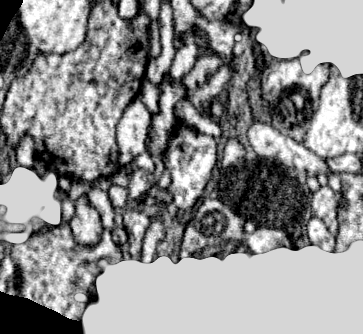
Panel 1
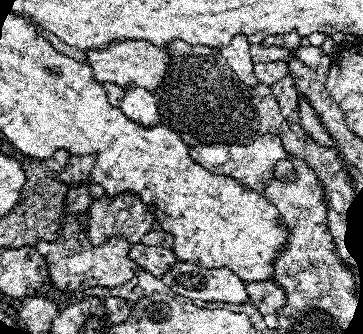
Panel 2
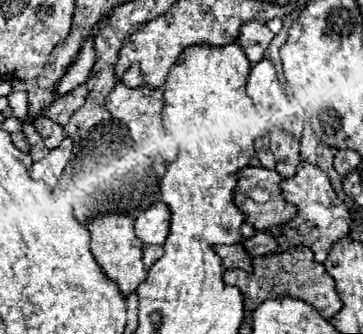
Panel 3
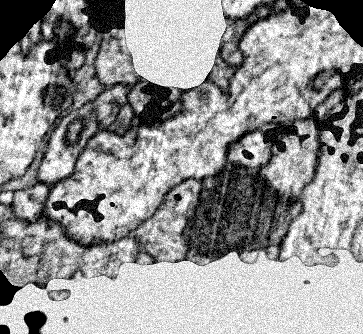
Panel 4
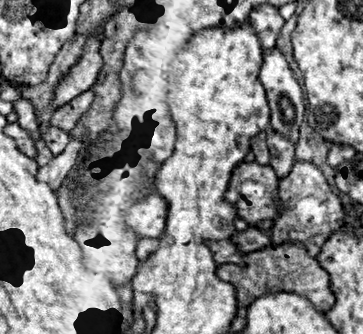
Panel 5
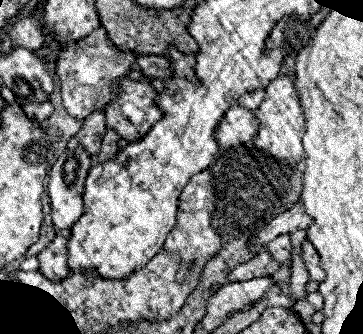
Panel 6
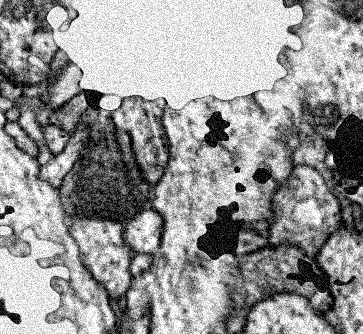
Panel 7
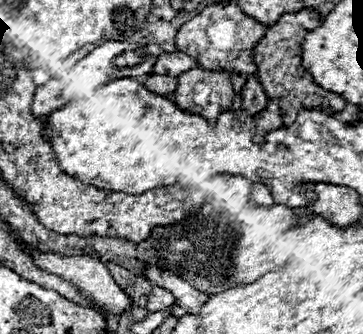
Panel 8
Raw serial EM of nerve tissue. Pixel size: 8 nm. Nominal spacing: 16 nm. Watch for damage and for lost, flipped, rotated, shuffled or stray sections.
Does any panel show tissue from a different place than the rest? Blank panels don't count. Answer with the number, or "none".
1

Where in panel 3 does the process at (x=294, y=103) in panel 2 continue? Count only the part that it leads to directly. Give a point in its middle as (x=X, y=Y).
(x=62, y=109)

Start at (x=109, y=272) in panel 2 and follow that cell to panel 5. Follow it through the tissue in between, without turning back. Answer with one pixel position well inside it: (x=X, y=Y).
(x=311, y=213)

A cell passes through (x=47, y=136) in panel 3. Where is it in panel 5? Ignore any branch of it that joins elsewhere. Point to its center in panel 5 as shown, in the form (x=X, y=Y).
(x=57, y=140)

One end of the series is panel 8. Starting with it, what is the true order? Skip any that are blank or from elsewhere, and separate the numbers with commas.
8, 7, 6, 5, 4, 3, 2

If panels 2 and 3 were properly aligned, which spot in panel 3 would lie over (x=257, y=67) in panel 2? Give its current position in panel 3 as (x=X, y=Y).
(x=51, y=145)

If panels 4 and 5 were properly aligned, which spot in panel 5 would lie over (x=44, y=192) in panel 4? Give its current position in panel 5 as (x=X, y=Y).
(x=263, y=43)

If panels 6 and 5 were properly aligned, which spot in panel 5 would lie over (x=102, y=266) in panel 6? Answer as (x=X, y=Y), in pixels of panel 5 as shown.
(x=220, y=35)

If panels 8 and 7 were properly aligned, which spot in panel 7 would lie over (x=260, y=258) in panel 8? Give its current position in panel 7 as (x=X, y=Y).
(x=92, y=241)

